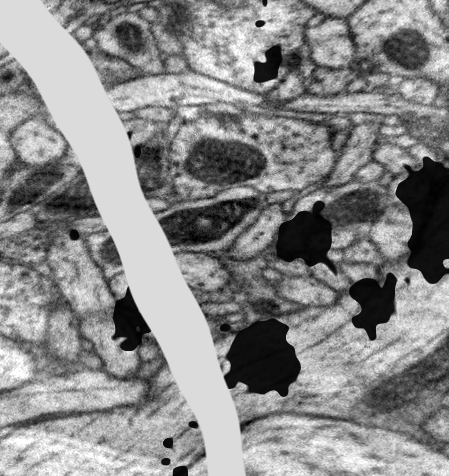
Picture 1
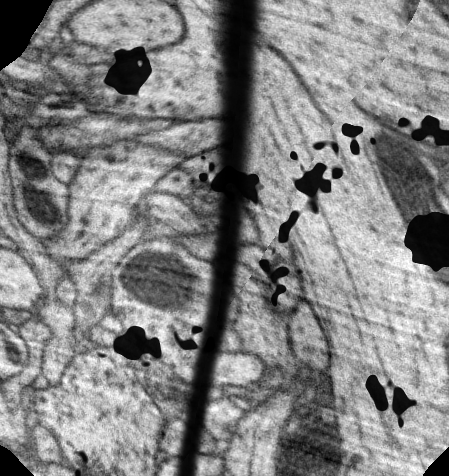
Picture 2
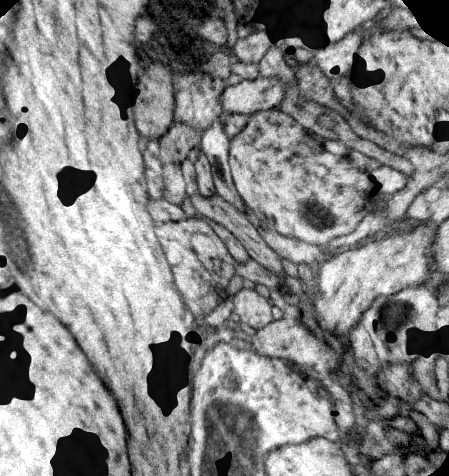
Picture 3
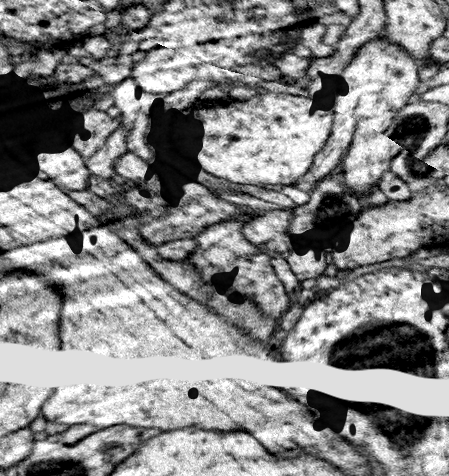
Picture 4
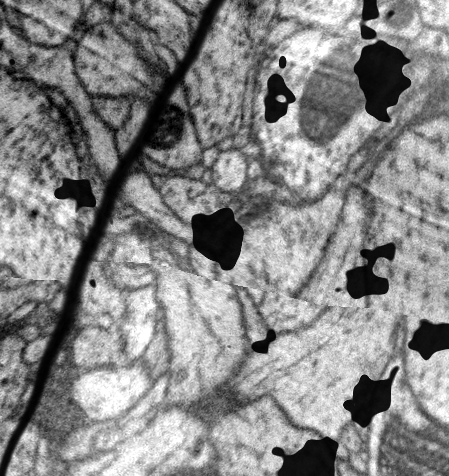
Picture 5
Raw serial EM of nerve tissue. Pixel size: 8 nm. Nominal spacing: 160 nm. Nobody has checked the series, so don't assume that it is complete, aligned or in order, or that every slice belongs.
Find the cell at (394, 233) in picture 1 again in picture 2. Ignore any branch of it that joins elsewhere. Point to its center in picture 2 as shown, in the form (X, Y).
(309, 343)

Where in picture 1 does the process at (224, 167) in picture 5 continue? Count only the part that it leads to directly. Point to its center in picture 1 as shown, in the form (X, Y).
(199, 270)

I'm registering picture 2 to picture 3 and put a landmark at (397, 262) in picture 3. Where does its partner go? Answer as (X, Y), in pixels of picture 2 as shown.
(49, 259)

